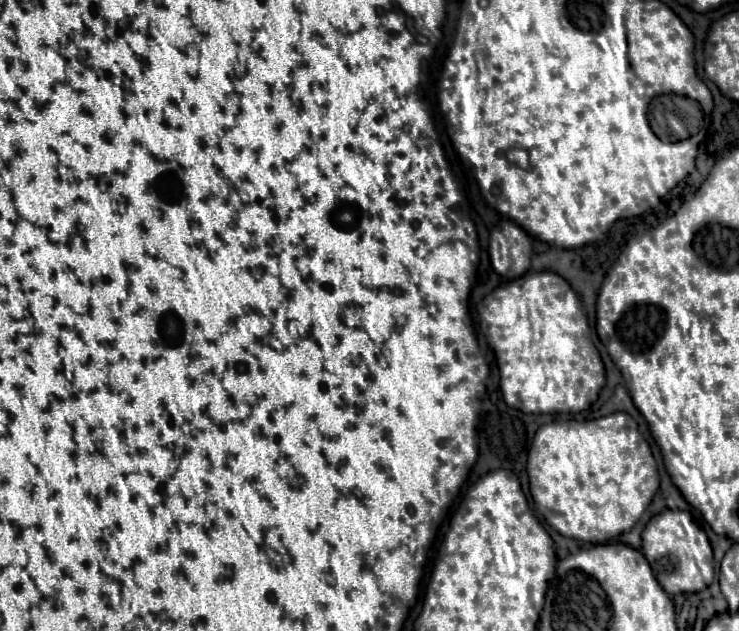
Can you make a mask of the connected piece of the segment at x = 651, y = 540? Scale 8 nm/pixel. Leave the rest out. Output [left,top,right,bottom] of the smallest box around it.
[643,509,714,593]

